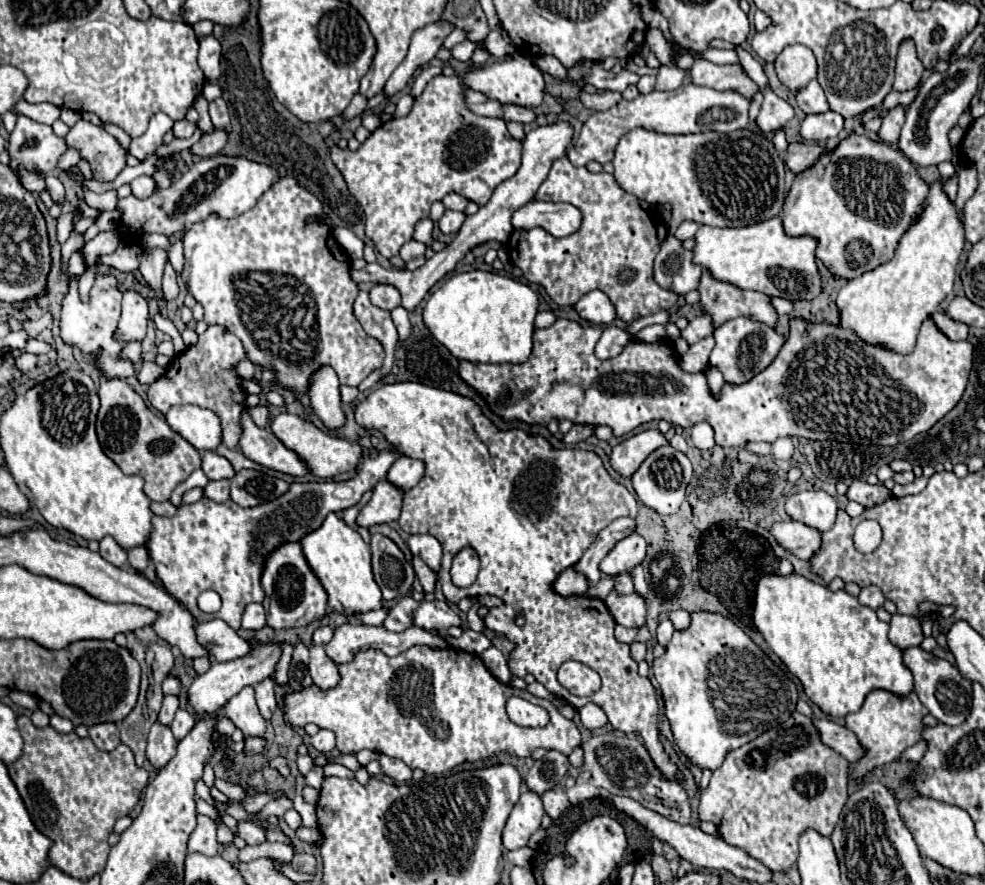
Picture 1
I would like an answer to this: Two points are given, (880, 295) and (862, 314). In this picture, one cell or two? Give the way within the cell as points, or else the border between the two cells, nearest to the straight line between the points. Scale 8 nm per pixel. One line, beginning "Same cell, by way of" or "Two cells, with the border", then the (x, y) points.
Same cell, by way of (872, 306)

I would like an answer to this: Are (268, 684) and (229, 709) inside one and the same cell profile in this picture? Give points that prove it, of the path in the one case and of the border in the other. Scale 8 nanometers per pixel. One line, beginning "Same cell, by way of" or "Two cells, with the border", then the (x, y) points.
Two cells, with the border (253, 687), (253, 689), (255, 690), (255, 697), (259, 708), (259, 713), (262, 715), (262, 718), (264, 718), (264, 720), (267, 721)

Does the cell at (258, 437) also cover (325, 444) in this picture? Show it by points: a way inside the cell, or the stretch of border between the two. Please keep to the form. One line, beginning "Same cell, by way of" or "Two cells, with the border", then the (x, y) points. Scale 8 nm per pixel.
Two cells, with the border (268, 428), (286, 448), (293, 450), (306, 463), (309, 473)

